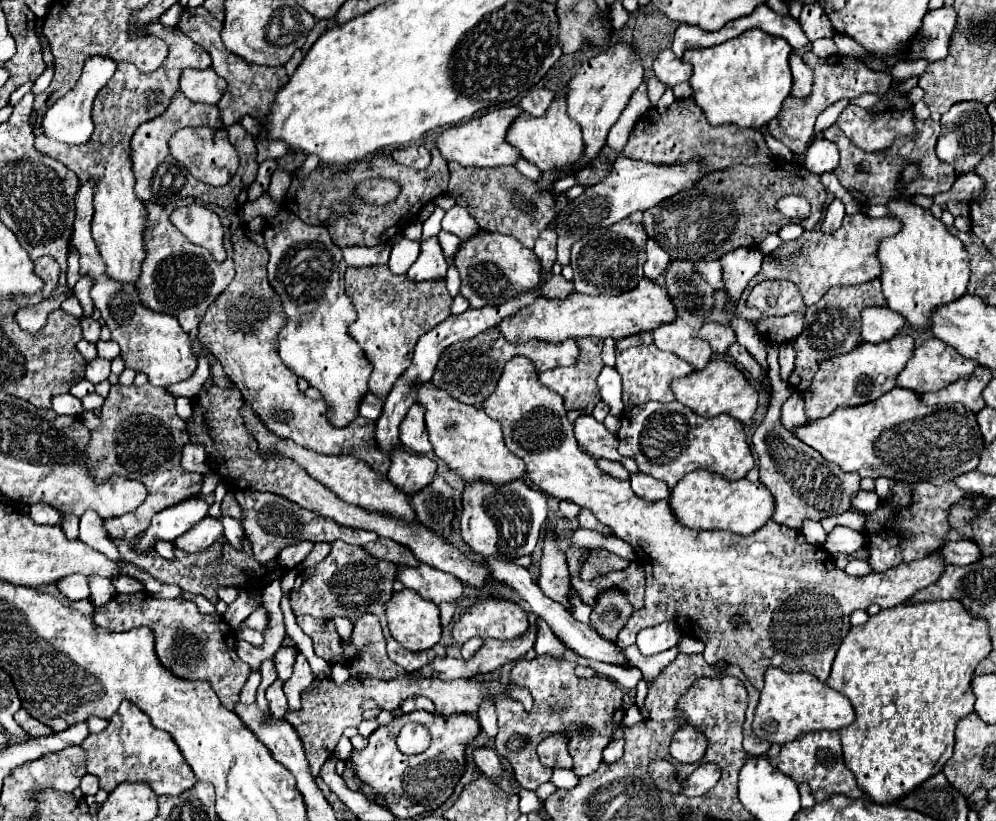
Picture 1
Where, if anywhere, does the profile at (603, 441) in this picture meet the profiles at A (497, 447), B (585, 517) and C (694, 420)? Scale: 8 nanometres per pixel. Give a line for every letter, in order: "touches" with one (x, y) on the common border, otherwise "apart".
A: apart
B: apart
C: touches (626, 456)

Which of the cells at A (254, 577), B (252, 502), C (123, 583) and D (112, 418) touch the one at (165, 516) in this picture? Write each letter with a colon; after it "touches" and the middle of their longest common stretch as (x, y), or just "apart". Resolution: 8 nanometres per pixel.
A: touches (138, 548)
B: apart
C: apart
D: touches (166, 507)

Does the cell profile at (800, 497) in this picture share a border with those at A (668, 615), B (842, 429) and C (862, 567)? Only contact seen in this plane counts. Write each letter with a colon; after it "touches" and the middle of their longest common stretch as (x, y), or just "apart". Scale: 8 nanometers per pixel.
A: touches (785, 525)
B: touches (823, 457)
C: apart

